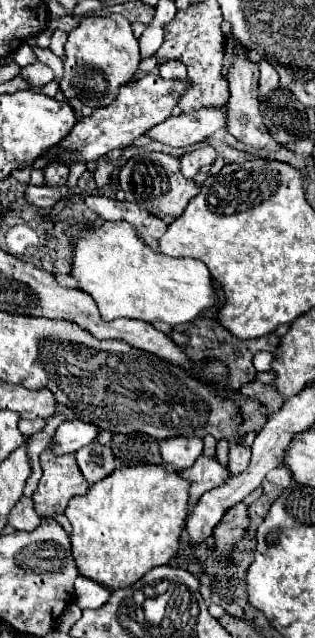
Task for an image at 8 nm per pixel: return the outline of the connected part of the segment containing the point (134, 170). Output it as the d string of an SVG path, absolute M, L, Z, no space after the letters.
M140 152L126 160L120 170L120 188L126 192L128 202L138 202L138 206L156 214L166 224L172 224L184 212L186 204L200 192L194 180L180 174L178 160L160 152Z

